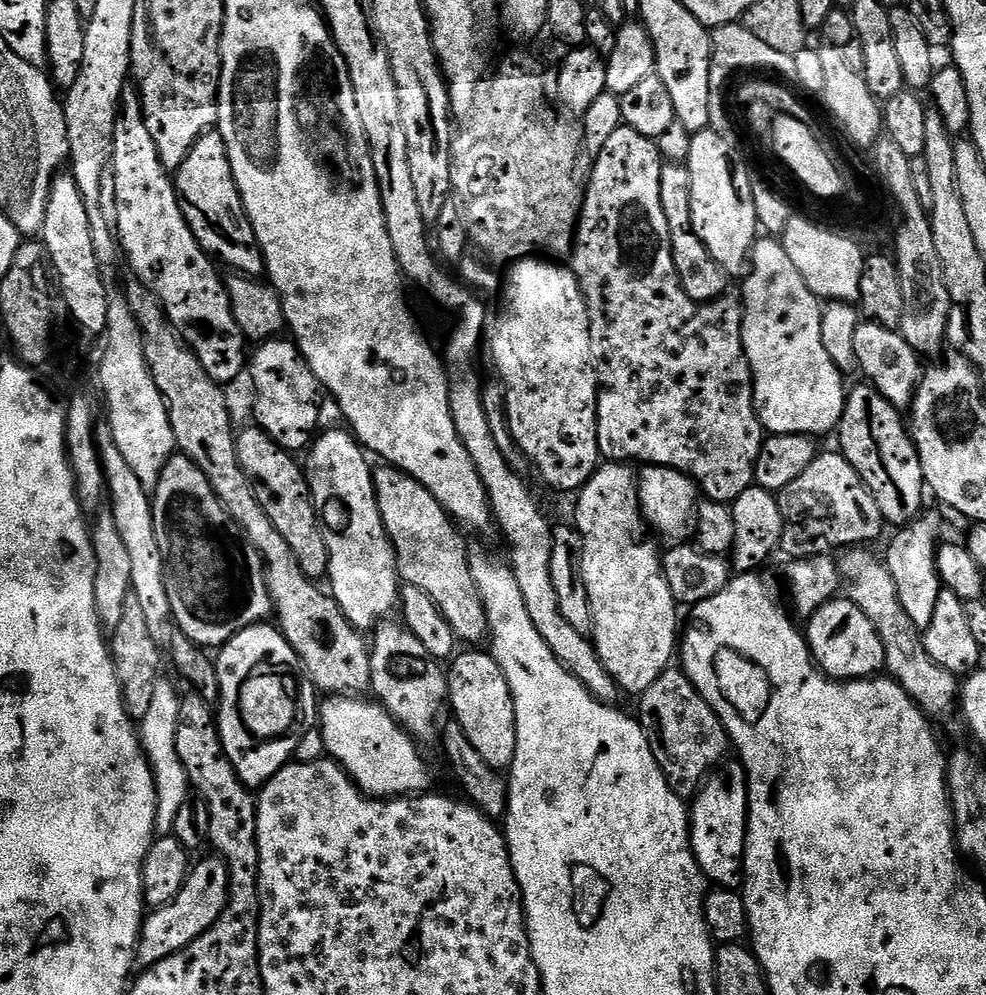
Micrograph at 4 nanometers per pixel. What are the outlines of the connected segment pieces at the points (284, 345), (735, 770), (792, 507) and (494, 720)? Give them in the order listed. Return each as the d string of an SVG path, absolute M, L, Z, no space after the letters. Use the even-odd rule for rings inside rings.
M284 339L265 340L253 356L251 353L252 388L256 391L255 423L263 432L270 434L270 438L274 438L278 446L282 446L287 452L300 454L311 445L321 427L322 389L299 347L291 339Z
M727 764L709 775L691 801L690 835L692 853L705 877L721 889L732 890L741 883L744 874L744 845L748 839L748 777L743 764Z
M836 450L821 451L814 458L814 462L810 462L810 466L806 466L806 470L802 470L802 474L794 478L794 482L790 482L790 486L779 492L778 499L784 523L782 548L785 548L792 558L826 556L833 551L831 548L844 550L849 546L864 546L867 545L864 544L867 540L878 539L880 531L886 528L884 515L878 510L874 494L868 490L864 479L858 474L858 470L854 470L852 463Z
M461 651L451 661L452 669L449 667L446 672L447 703L450 712L452 708L451 715L460 723L462 730L466 730L466 738L470 738L474 750L478 750L478 754L486 758L489 766L497 770L511 769L516 753L516 703L512 701L506 674L487 651L464 651L468 652Z

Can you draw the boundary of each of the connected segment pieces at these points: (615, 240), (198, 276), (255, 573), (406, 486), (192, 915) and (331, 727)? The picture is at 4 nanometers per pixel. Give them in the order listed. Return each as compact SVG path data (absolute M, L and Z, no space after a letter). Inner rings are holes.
M621 126L618 130L614 130L611 142L603 145L599 149L600 157L596 160L596 165L592 168L592 176L590 172L590 183L584 189L584 204L580 208L580 216L576 225L576 234L572 245L572 253L570 255L570 269L576 276L576 280L580 286L581 293L588 303L588 312L590 320L590 341L593 347L593 365L597 372L597 382L599 384L599 396L597 398L597 446L600 448L600 455L608 462L633 462L632 460L641 460L641 465L644 466L659 466L662 468L673 468L679 472L684 472L687 476L692 477L696 481L699 491L703 493L709 500L716 500L720 504L731 505L733 500L736 500L743 494L747 488L753 487L754 477L756 474L756 459L760 453L760 447L764 444L766 433L764 425L761 424L759 416L756 414L756 402L752 390L752 367L748 365L748 355L744 352L744 306L739 299L736 300L732 294L725 294L719 300L712 301L711 304L697 304L694 298L690 298L686 294L686 290L682 290L680 279L676 273L674 266L674 258L672 257L672 243L670 242L670 226L666 222L666 213L662 211L662 190L660 189L660 169L662 167L662 157L660 155L660 145L651 136L630 135L627 127Z
M125 87L124 93L120 96L120 112L116 115L114 122L114 142L112 143L112 163L110 165L110 188L112 184L112 196L116 199L116 220L114 216L114 231L118 237L118 248L121 253L128 255L128 264L132 267L132 272L145 284L151 295L155 297L161 308L164 309L164 315L169 324L172 325L173 332L196 353L196 357L202 362L202 366L208 375L221 386L227 386L231 380L236 380L240 376L240 371L246 368L246 352L244 356L244 344L246 345L246 337L240 333L238 322L234 322L232 307L229 306L226 288L216 277L216 272L212 269L213 261L207 252L201 248L199 242L194 238L194 234L190 230L190 226L184 220L184 215L180 209L180 204L176 200L176 185L173 177L170 175L169 169L162 166L162 158L158 158L158 146L154 146L154 138L150 138L150 130L146 130L146 122L144 121L144 107L140 104L140 93L135 87Z
M183 454L171 455L161 470L151 498L154 535L158 538L158 550L162 550L164 572L168 575L168 597L175 627L193 645L216 650L242 630L261 623L267 617L264 615L273 611L265 565L258 562L256 549L244 537L240 525L230 518L200 467Z
M380 466L375 469L376 501L384 529L392 547L396 551L396 560L400 563L400 578L404 584L418 586L418 590L426 590L430 598L442 610L442 618L450 622L450 630L454 630L457 641L468 646L476 646L480 639L488 636L488 615L484 609L484 599L480 597L478 586L474 582L470 551L460 537L461 529L457 527L451 516L413 476L408 476L399 468Z
M219 854L211 855L191 865L188 877L169 904L161 904L145 915L134 959L141 969L153 968L162 958L190 946L220 920L228 904L232 876L228 873L228 861Z
M332 694L328 700L319 705L318 727L324 739L325 753L337 764L344 767L345 772L363 792L377 798L404 798L409 794L424 794L432 784L432 772L419 752L417 741L413 740L403 728L397 724L395 718L384 709L384 705L371 699L361 698L359 695L341 696Z

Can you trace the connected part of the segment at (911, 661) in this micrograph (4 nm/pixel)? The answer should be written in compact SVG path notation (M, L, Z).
M848 550L840 558L838 567L840 575L846 581L846 596L874 622L878 630L878 638L882 638L884 647L883 667L888 668L887 675L901 684L906 694L920 707L921 712L929 718L948 716L952 712L952 703L958 700L958 678L950 670L938 666L924 645L921 629L910 622L902 602L898 600L898 586L894 586L894 578L890 578L890 570L883 559L880 560L868 550Z

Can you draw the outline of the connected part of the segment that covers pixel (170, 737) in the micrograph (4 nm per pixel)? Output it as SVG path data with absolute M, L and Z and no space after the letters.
M164 678L157 679L153 698L149 708L146 709L146 718L142 718L138 722L140 744L144 747L148 763L152 765L152 777L156 783L156 831L160 834L168 834L175 829L178 810L182 810L182 802L187 800L190 795L188 775L178 758L178 710L181 699L181 693L176 693L176 688L170 681L164 680Z

